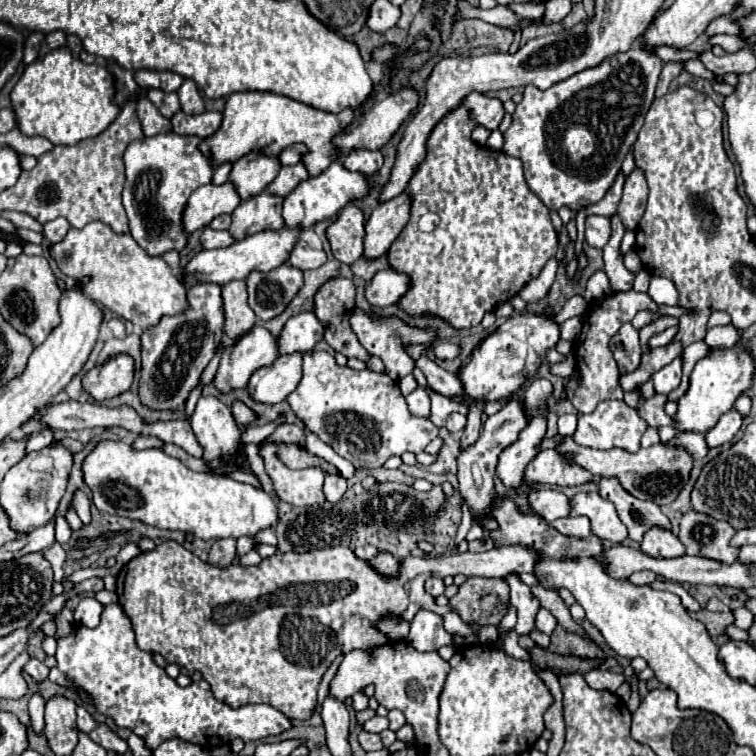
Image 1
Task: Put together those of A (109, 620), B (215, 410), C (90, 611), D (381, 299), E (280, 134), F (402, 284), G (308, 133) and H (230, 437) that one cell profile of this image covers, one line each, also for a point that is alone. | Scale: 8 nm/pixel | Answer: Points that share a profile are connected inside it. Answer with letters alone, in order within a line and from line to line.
A
B H
C
D F
E G

